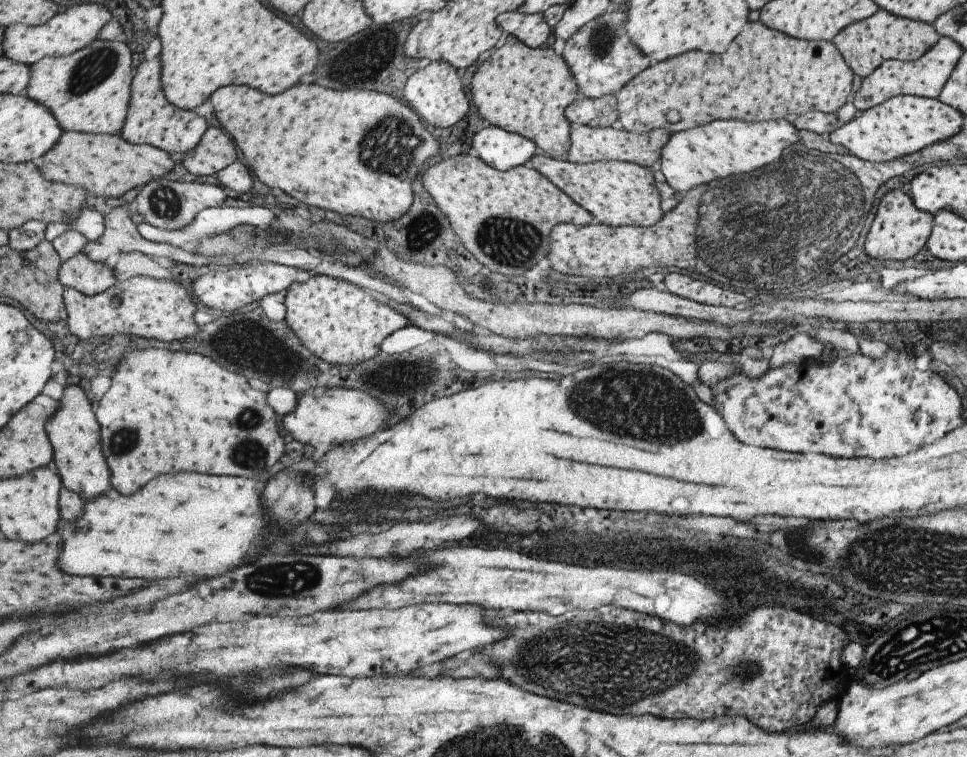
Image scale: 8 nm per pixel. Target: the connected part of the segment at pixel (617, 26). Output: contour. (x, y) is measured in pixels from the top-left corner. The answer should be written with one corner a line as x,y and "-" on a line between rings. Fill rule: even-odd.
626,11
604,12
585,23
564,42
562,58
569,66
582,96
596,99
613,95
652,62
630,40
626,33

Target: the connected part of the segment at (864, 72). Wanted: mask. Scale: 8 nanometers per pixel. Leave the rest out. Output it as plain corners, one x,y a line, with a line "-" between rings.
877,9
871,16
852,22
842,28
831,40
845,64
853,74
864,79
882,62
889,59
914,61
925,54
939,38
932,24
922,23
892,15
883,9

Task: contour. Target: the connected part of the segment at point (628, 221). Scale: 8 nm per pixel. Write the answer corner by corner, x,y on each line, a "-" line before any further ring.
542,152
530,158
527,166
545,175
553,186
589,212
596,223
612,227
648,227
661,218
660,194
656,189
654,176
647,167
625,161
570,163
567,160
551,158

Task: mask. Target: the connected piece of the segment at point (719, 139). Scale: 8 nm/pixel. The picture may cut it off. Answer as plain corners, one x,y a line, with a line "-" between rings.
717,120
705,126
694,126
673,132
661,147
660,171
674,191
685,193
697,185
704,185
727,176
747,174
762,166
773,164
784,148
799,141
798,130
789,120
767,122
739,122

